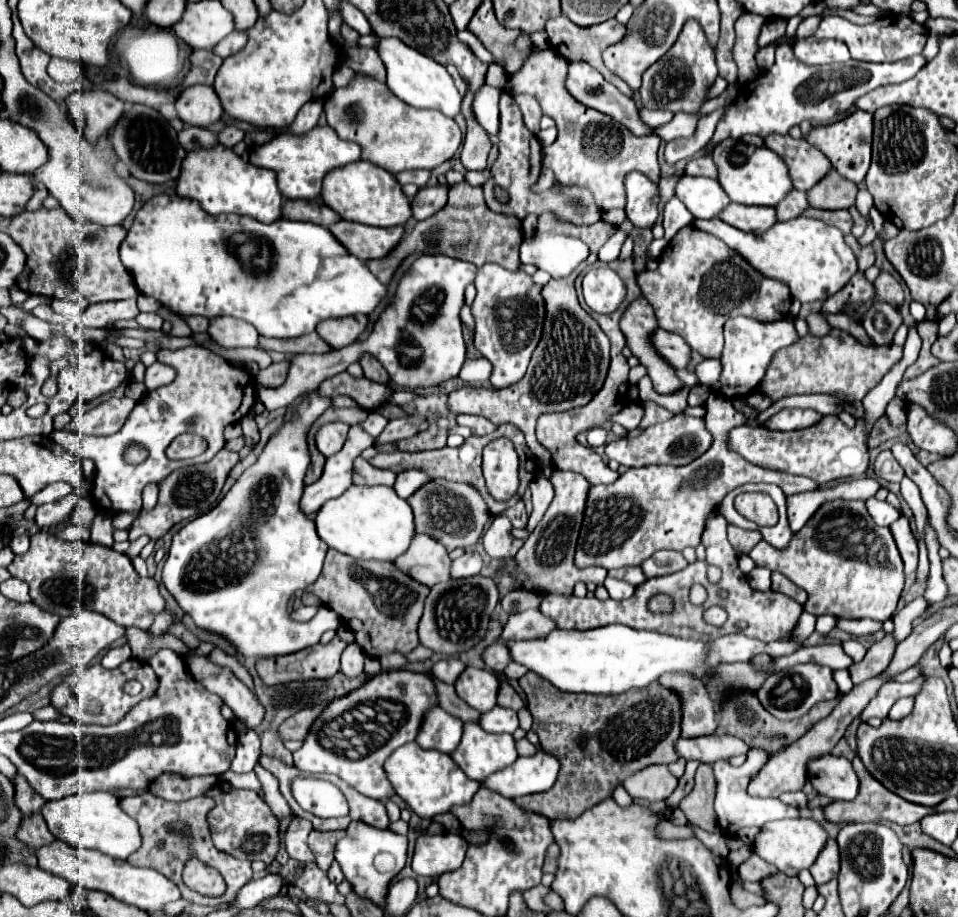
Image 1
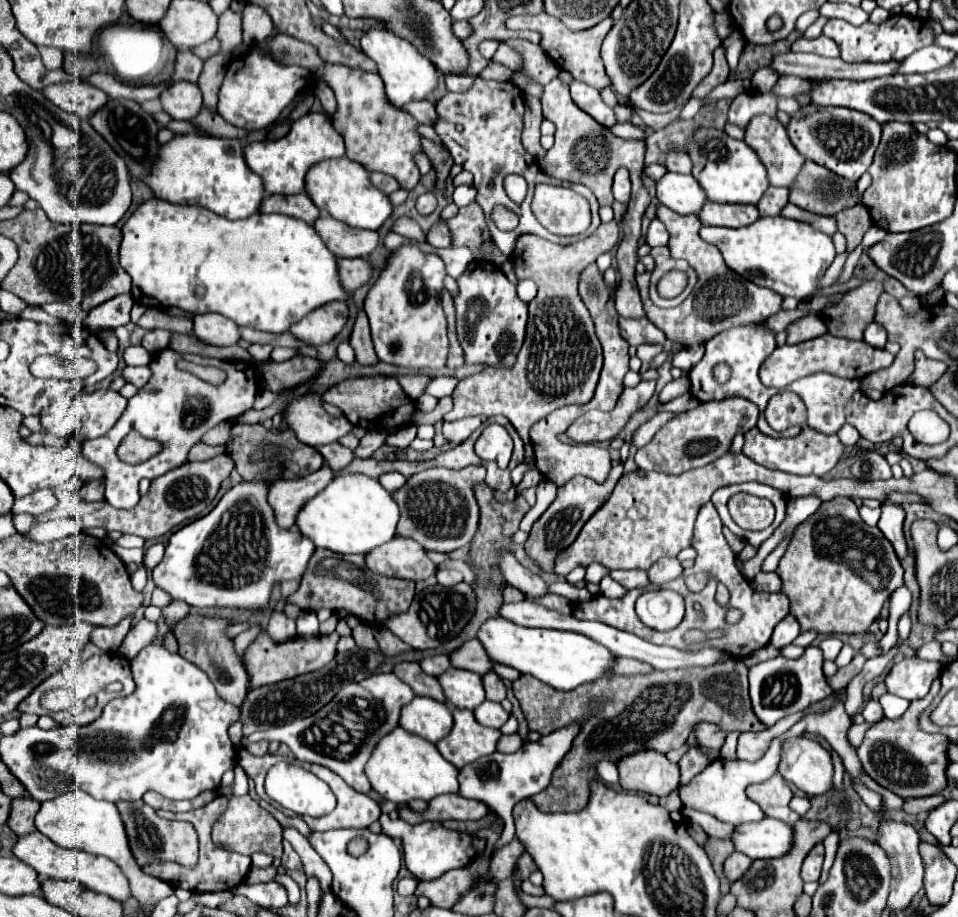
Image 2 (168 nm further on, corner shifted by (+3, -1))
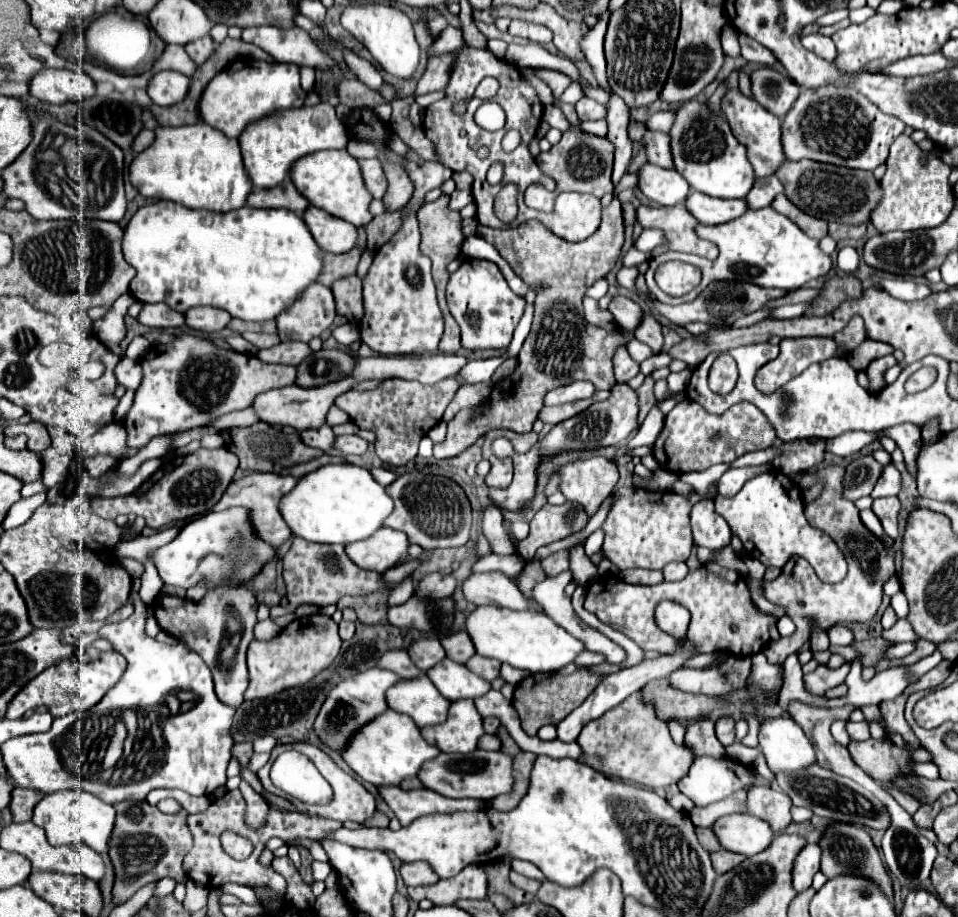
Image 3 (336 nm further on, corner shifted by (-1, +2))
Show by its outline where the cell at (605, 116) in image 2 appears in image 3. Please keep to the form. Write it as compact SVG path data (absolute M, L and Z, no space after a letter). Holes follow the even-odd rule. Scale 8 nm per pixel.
M581 98L575 104L575 110L577 110L577 116L581 120L599 120L599 118L605 118L605 106L595 102L595 100L589 100L589 98Z

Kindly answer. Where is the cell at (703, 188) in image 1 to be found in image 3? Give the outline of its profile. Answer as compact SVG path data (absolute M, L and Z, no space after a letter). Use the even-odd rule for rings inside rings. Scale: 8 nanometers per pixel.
M643 164L637 172L639 190L659 206L683 204L691 188L677 170L665 170L655 164Z

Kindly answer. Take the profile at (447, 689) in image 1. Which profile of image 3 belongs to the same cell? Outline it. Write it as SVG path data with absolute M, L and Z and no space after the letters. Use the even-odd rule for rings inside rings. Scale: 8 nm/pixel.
M401 648L397 650L387 650L379 660L377 660L377 668L383 668L383 670L391 670L395 672L399 678L415 678L415 676L421 676L423 672L417 670L417 666L411 662L409 654Z

